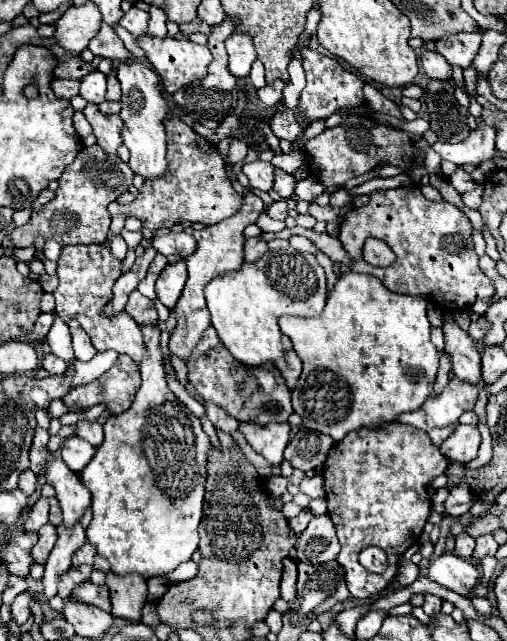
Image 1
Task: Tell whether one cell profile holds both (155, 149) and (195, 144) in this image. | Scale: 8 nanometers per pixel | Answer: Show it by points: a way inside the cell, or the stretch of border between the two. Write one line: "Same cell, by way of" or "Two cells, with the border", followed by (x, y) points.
Two cells, with the border (145, 180), (154, 180), (160, 178), (168, 170), (168, 161), (166, 159), (166, 129), (164, 124), (166, 119)

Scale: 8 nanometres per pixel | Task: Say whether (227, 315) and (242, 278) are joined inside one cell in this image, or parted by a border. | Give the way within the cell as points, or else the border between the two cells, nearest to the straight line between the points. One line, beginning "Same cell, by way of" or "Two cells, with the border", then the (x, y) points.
Same cell, by way of (227, 297)

